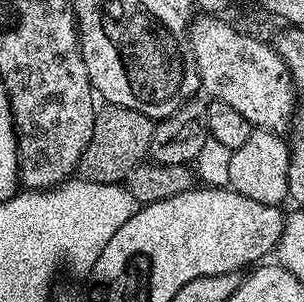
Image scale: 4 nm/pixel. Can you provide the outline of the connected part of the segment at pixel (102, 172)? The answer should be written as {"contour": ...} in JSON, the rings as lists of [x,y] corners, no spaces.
{"contour":[[[106,104],[98,108],[95,127],[91,131],[91,143],[87,143],[81,156],[80,176],[87,181],[108,185],[124,182],[125,176],[150,156],[154,124],[154,118],[131,111],[131,107]]]}

